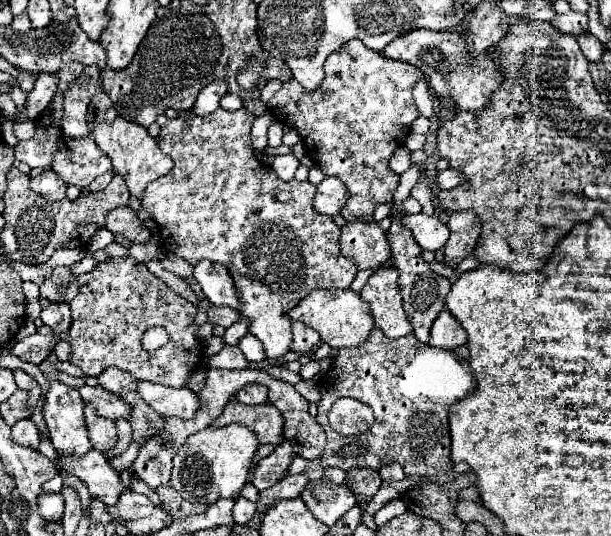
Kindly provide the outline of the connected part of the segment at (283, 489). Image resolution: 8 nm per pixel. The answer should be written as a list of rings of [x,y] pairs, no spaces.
[[[306,473],[282,477],[276,485],[272,485],[272,487],[266,489],[266,491],[262,491],[262,493],[260,493],[260,499],[262,499],[262,503],[268,507],[268,505],[272,505],[272,503],[278,501],[278,499],[292,499],[292,497],[298,497],[300,491],[306,487],[306,483],[308,483]]]

